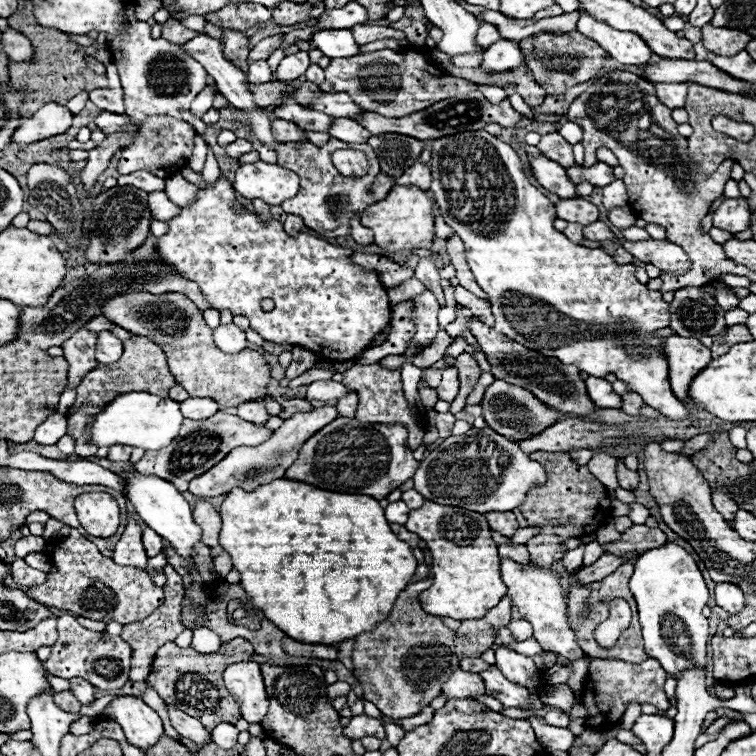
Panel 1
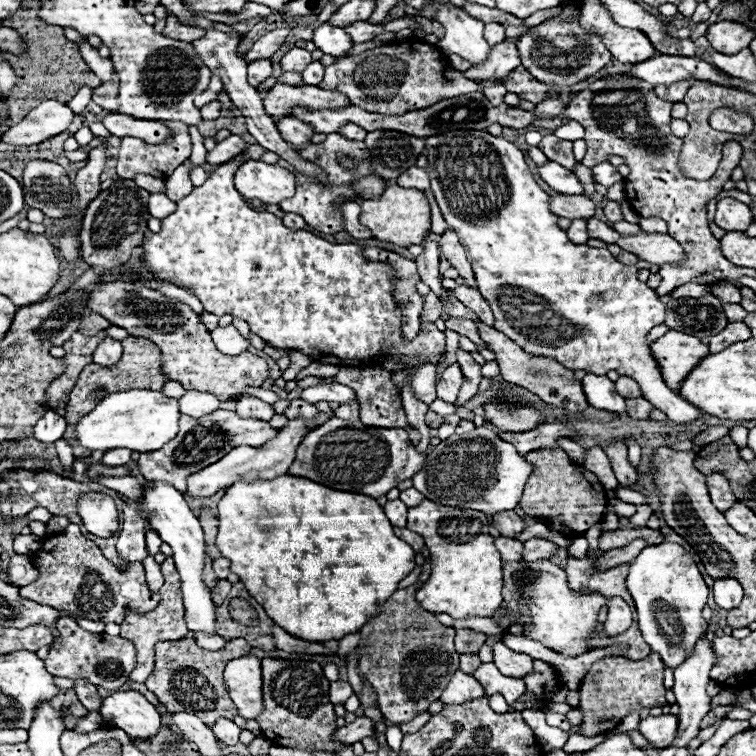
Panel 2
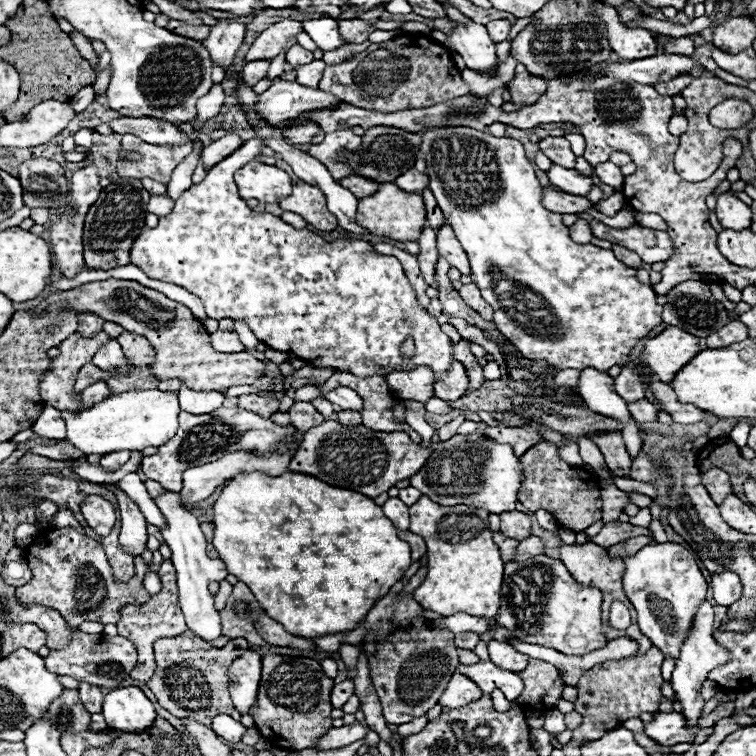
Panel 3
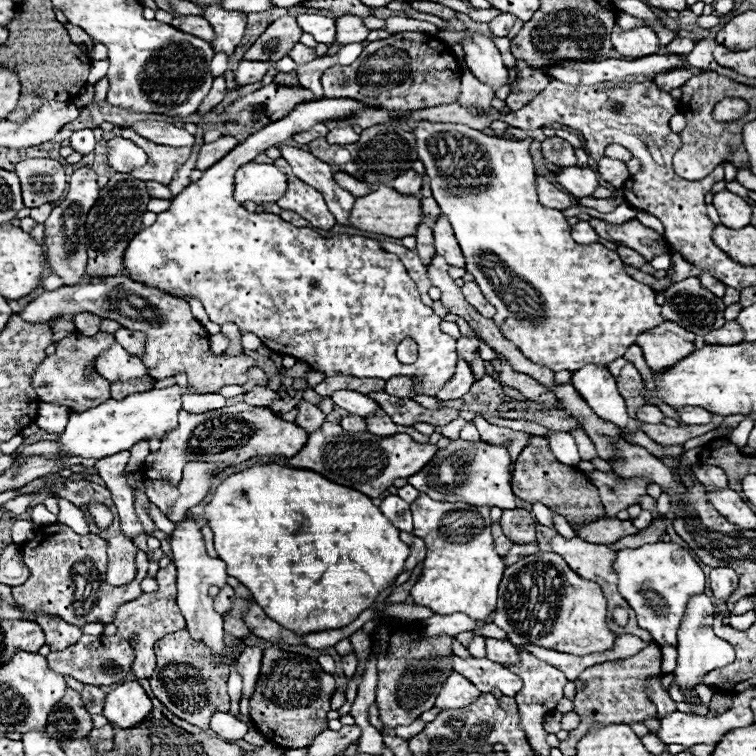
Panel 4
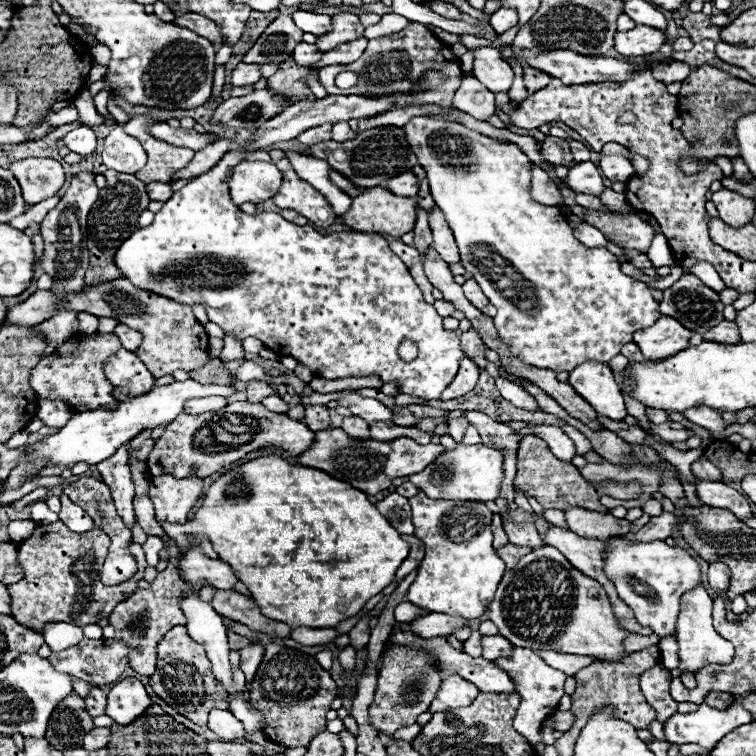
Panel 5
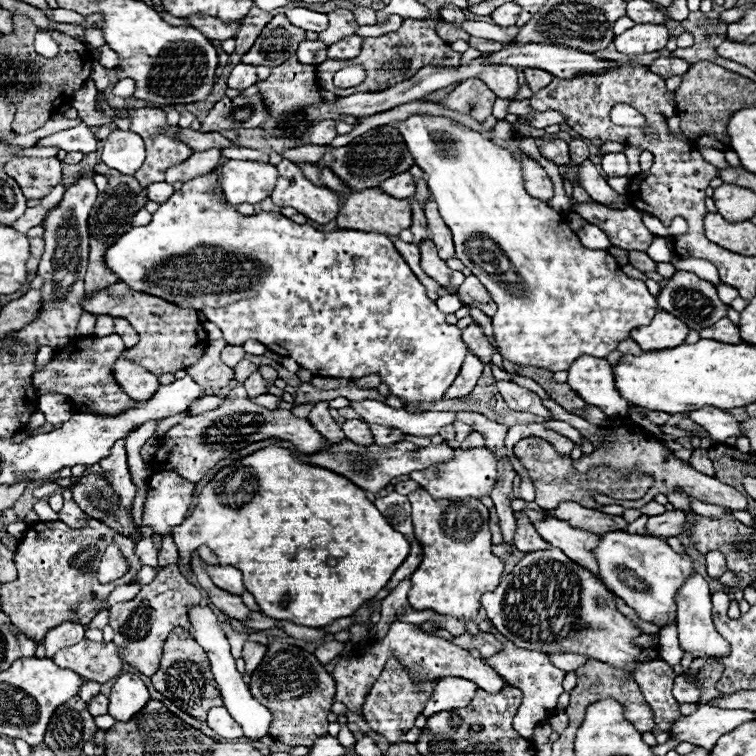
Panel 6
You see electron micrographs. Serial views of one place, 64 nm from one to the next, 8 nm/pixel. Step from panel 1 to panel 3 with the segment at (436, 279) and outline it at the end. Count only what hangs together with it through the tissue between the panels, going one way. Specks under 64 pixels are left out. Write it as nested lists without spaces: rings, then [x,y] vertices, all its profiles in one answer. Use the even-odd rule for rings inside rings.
[[[424,228],[418,244],[420,244],[420,254],[416,258],[418,258],[418,264],[420,264],[422,276],[432,288],[436,288],[438,286],[436,284],[436,262],[438,262],[436,232],[432,228]]]

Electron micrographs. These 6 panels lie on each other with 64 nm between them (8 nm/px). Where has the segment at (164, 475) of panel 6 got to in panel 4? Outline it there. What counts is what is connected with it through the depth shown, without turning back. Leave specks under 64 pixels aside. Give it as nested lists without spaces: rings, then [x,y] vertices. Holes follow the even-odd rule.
[[[188,462],[184,478],[178,488],[166,484],[164,480],[146,480],[146,494],[172,522],[180,522],[186,512],[200,504],[210,492],[212,478],[226,468],[218,470],[210,462]]]

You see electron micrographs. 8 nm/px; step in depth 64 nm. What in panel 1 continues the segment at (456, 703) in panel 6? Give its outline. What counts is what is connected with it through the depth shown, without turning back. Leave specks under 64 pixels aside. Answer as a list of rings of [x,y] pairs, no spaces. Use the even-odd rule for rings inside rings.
[[[458,668],[442,686],[442,694],[448,698],[476,698],[484,694],[484,680],[480,678],[480,674]]]

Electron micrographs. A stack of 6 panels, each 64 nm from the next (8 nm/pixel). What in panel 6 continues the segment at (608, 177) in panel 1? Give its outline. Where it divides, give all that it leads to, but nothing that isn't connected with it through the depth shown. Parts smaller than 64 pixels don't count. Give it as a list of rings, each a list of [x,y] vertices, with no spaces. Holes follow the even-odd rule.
[[[606,154],[602,156],[602,170],[606,176],[626,176],[628,174],[628,160],[624,154]]]

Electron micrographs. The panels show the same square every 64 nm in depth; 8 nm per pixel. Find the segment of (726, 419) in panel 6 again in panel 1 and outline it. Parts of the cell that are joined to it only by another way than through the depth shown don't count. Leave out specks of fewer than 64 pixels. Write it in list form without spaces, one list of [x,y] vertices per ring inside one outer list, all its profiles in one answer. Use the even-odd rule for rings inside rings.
[[[484,130],[440,138],[440,142],[432,142],[430,170],[430,190],[440,206],[440,214],[462,238],[468,266],[478,286],[488,294],[496,316],[494,328],[500,334],[506,334],[530,350],[554,356],[564,364],[574,364],[590,376],[604,378],[606,374],[616,374],[618,380],[626,382],[630,392],[642,396],[646,406],[656,408],[672,420],[690,416],[690,408],[670,390],[668,360],[662,350],[664,338],[654,332],[670,326],[670,304],[662,300],[660,292],[648,290],[636,280],[634,264],[616,264],[604,250],[578,246],[562,232],[554,230],[552,222],[556,212],[552,202],[530,184],[518,154],[508,144]]]

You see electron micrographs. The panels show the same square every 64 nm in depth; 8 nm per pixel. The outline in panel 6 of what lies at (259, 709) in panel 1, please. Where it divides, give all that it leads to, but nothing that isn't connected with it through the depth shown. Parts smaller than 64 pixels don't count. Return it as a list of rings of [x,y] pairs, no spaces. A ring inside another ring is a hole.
[[[246,642],[244,644],[242,658],[244,658],[244,664],[246,664],[246,672],[248,674],[252,674],[256,670],[256,666],[262,662],[264,654],[266,654],[266,646],[256,644],[256,642]]]

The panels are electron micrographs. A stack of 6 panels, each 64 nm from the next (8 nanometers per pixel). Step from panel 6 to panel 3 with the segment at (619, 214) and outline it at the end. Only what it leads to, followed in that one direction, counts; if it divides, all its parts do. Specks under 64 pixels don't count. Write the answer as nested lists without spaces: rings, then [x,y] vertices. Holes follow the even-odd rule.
[[[592,220],[590,230],[596,238],[608,240],[612,244],[620,244],[620,246],[640,254],[640,258],[648,264],[666,262],[674,254],[674,242],[670,240],[670,236],[666,232],[648,230],[638,224],[632,228],[626,228],[626,230],[616,230],[616,228],[602,224],[600,220]]]

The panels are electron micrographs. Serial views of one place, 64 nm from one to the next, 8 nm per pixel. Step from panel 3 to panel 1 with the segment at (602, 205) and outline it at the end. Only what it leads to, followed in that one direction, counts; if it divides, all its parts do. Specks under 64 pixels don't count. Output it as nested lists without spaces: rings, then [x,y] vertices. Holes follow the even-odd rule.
[[[628,206],[610,210],[610,212],[608,212],[608,218],[610,218],[610,222],[612,222],[616,228],[620,228],[620,230],[634,226],[634,220],[636,220],[636,216],[632,214],[632,210],[630,210]]]

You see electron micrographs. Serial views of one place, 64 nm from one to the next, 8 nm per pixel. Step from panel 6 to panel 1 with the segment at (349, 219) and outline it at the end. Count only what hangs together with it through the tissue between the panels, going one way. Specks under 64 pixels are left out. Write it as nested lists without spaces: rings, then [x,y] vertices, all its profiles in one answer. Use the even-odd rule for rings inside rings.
[[[394,186],[392,192],[368,206],[368,212],[362,214],[362,224],[374,230],[374,240],[388,254],[406,248],[426,248],[430,250],[434,244],[434,198],[420,190],[418,186]]]

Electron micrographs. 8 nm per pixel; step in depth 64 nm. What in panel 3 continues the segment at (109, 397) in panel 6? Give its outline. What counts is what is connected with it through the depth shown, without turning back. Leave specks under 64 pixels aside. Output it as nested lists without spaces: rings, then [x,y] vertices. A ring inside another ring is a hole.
[[[98,332],[94,338],[82,338],[80,334],[70,334],[58,348],[60,348],[60,354],[56,358],[52,358],[52,364],[54,368],[44,376],[42,384],[40,384],[40,396],[44,398],[44,404],[50,404],[54,406],[56,410],[78,410],[80,406],[84,404],[97,404],[105,398],[107,398],[111,392],[106,382],[97,382],[90,385],[83,392],[78,395],[72,394],[72,388],[76,384],[76,376],[80,372],[80,368],[92,360],[92,356],[96,354],[96,350],[100,346],[104,346],[104,342],[110,340],[104,332]],[[98,400],[98,402],[96,402]]]

